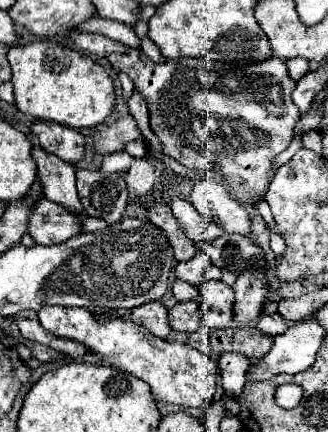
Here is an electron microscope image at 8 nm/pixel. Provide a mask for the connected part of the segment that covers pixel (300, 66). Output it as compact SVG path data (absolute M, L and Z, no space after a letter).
M295 57L295 59L289 59L287 61L287 67L289 67L291 79L293 81L299 81L309 71L309 61L307 59L301 59L301 57Z

